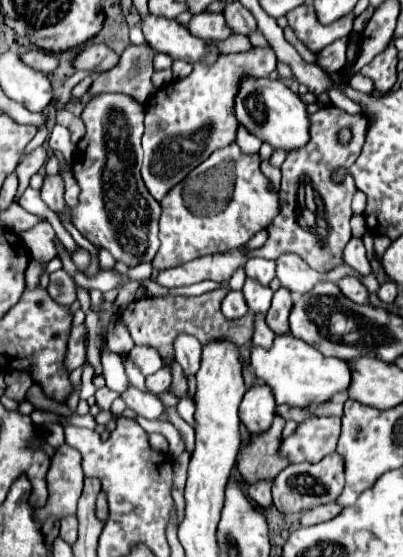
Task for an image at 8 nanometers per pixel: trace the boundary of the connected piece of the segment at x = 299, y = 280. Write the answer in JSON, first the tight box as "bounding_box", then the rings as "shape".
{"bounding_box":[277,254,380,296],"shape":[[[293,254],[281,256],[277,260],[277,278],[279,278],[281,286],[285,286],[285,288],[289,288],[289,292],[293,292],[293,296],[303,296],[305,292],[311,292],[319,282],[337,282],[343,276],[355,276],[369,293],[376,293],[380,287],[373,273],[363,277],[345,264],[337,266],[329,272],[317,272],[317,270],[309,268],[309,264],[305,264],[299,256],[293,256]]]}

